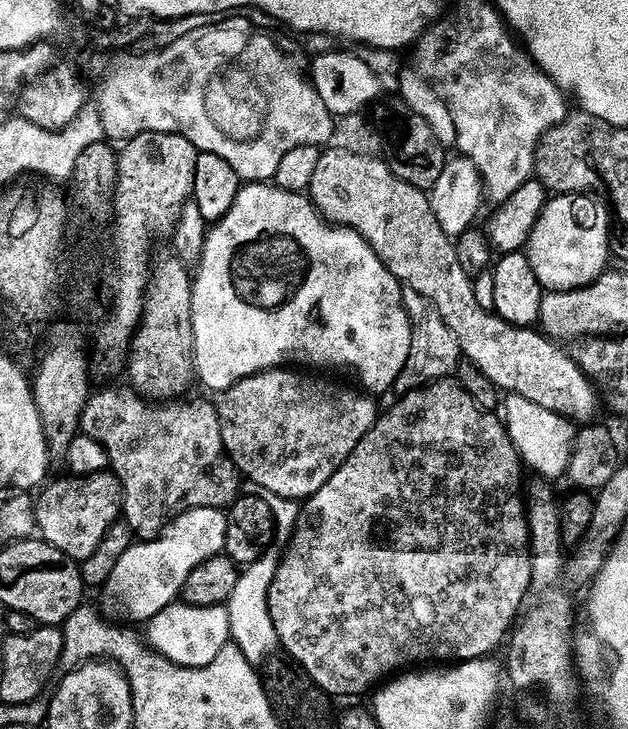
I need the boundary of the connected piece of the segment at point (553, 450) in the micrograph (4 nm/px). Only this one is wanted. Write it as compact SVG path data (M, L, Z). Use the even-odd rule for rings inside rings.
M507 393L504 397L505 423L511 444L521 458L521 463L536 472L535 475L547 480L563 477L569 464L572 445L577 433L577 425L556 411L548 410L521 395Z

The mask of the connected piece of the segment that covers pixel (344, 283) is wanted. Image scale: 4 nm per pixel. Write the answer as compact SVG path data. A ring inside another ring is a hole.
M248 182L245 183L236 192L236 197L234 202L230 206L230 210L224 215L221 220L215 221L207 229L204 238L204 249L200 255L198 261L198 267L195 269L194 279L192 280L192 358L196 361L196 372L198 375L198 380L205 384L208 388L216 388L215 390L223 390L228 388L234 382L238 382L244 376L249 376L255 372L263 372L265 368L275 368L277 366L304 366L304 363L309 360L312 364L345 364L348 368L357 368L360 371L360 380L365 389L369 393L377 394L376 392L384 392L389 387L390 389L395 385L398 374L402 370L402 366L406 366L406 358L410 354L410 342L412 341L412 323L408 321L408 311L404 308L404 302L402 299L402 284L401 281L397 280L392 272L385 264L380 261L374 254L374 250L370 245L366 243L362 237L352 228L345 228L343 226L337 226L324 219L319 212L316 211L316 207L312 205L311 199L307 195L301 194L299 192L291 192L290 190L282 190L277 188L275 183L272 182Z

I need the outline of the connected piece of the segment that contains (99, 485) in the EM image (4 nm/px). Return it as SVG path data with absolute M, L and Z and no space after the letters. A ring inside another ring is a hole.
M105 470L89 476L65 475L65 480L45 483L44 493L34 500L35 531L50 546L58 546L62 554L74 561L81 561L94 554L94 546L102 542L106 530L121 515L124 493L115 472Z

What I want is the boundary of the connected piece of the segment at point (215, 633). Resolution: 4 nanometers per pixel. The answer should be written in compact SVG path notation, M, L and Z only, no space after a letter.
M183 602L167 604L158 614L147 621L148 636L146 640L160 655L175 664L197 668L206 666L224 644L229 643L230 622L228 609L224 604L214 606L194 606Z

